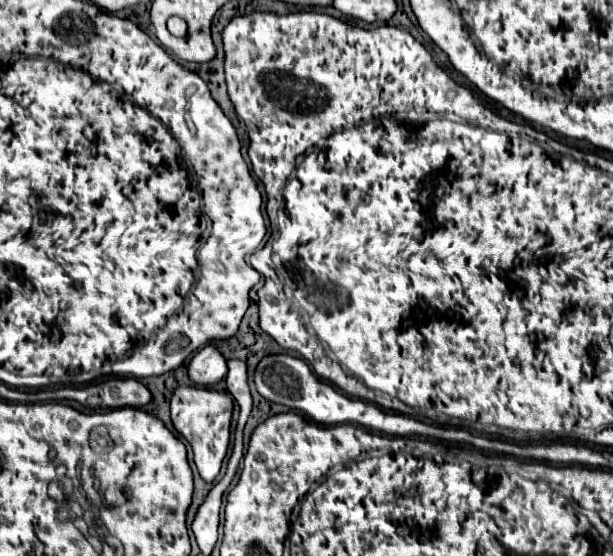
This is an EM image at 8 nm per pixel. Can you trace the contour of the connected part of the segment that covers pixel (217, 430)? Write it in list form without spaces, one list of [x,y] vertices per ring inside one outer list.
[[[178,386],[172,394],[170,400],[172,424],[190,442],[196,468],[206,482],[216,480],[222,468],[222,460],[228,452],[232,406],[234,406],[232,398],[226,392],[218,392],[206,386]]]

